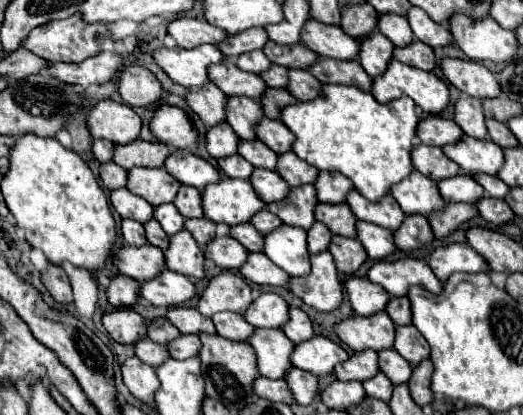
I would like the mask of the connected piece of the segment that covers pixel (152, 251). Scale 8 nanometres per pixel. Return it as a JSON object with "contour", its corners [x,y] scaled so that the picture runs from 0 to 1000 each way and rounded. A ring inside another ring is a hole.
{"contour":[[[275,590],[275,595],[233,595],[222,619],[218,634],[226,643],[226,653],[241,667],[260,672],[264,682],[298,672],[314,648],[314,605],[294,595],[294,590]]]}

